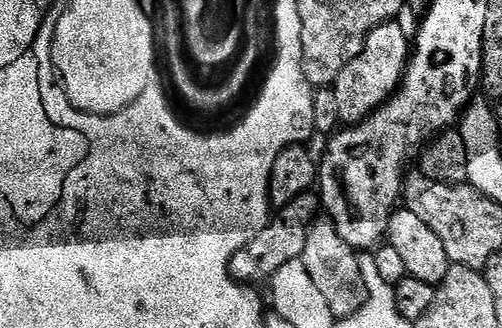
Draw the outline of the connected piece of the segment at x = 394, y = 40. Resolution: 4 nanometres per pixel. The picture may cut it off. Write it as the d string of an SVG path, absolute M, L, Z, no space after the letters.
M397 20L386 21L368 35L360 55L356 55L356 59L352 59L352 63L340 71L332 86L334 109L338 112L339 119L346 121L342 123L347 126L358 124L397 93L411 52L411 38L400 31Z

